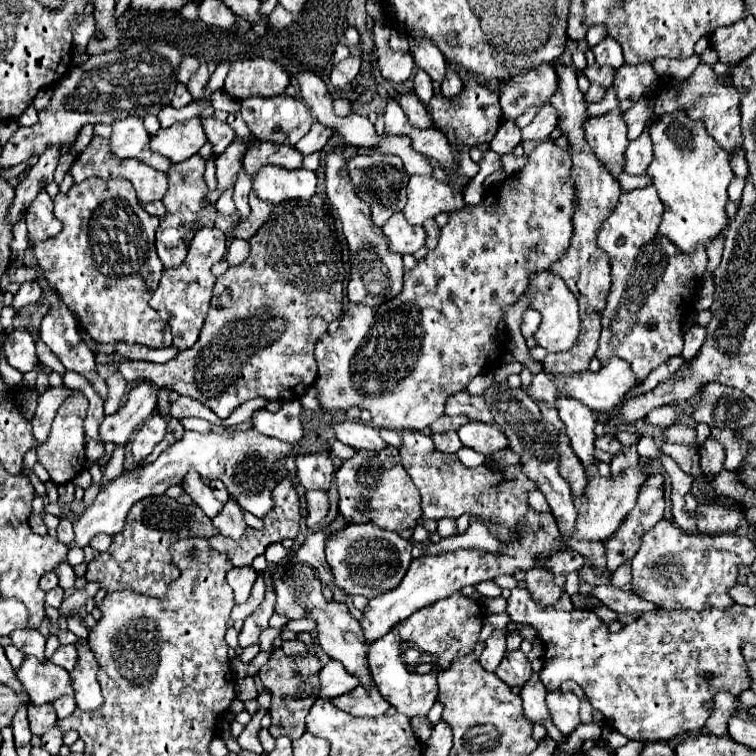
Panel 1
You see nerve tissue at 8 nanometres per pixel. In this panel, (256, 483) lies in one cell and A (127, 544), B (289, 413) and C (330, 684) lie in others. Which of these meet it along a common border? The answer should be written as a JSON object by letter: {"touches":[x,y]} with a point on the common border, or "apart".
{"A":{"touches":[130,509]},"B":{"touches":[275,436]},"C":"apart"}

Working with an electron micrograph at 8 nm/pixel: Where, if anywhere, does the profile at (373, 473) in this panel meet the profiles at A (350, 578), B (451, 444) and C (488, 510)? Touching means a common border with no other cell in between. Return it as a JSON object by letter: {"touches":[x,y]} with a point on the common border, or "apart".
{"A":{"touches":[382,528]},"B":"apart","C":{"touches":[412,482]}}

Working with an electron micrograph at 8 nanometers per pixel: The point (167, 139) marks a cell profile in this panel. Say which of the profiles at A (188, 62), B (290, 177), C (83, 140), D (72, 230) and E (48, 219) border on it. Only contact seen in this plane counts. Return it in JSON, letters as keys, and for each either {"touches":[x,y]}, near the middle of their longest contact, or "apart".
{"A":"apart","B":"apart","C":"apart","D":"apart","E":"apart"}

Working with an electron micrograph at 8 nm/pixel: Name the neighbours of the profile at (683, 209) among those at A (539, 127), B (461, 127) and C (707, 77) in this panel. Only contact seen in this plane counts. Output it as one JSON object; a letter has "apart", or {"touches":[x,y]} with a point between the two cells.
{"A":"apart","B":"apart","C":{"touches":[708,133]}}

